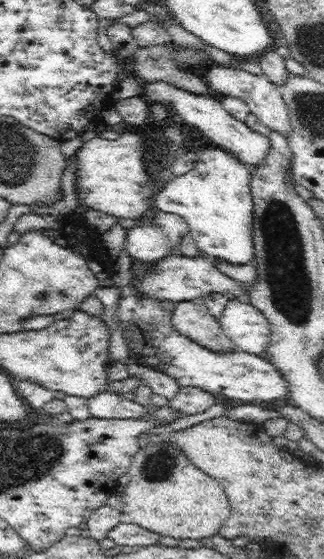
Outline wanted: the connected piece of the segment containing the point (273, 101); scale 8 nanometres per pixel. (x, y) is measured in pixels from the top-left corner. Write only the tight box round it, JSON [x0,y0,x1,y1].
[206,65,292,135]

